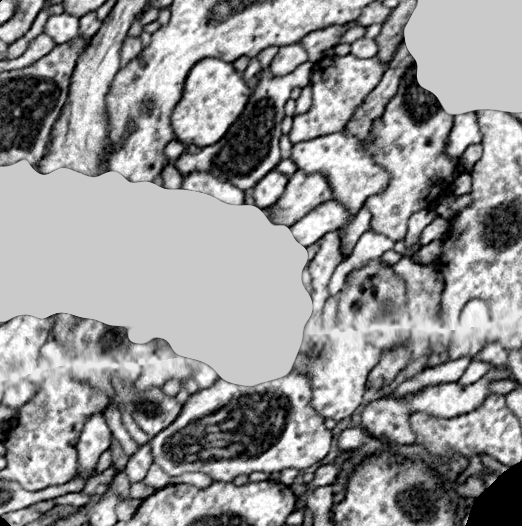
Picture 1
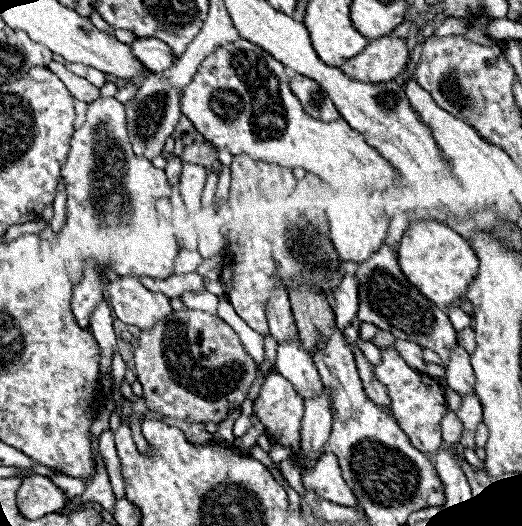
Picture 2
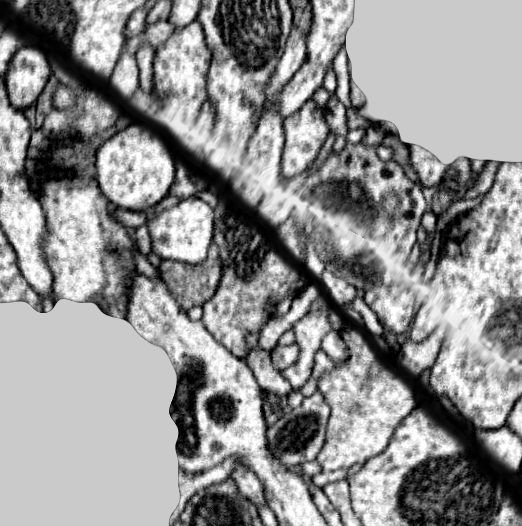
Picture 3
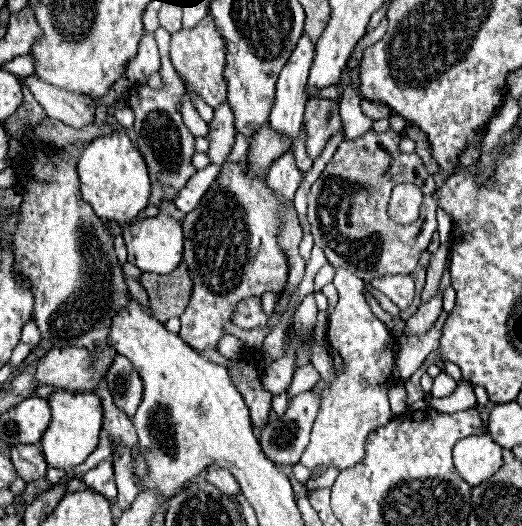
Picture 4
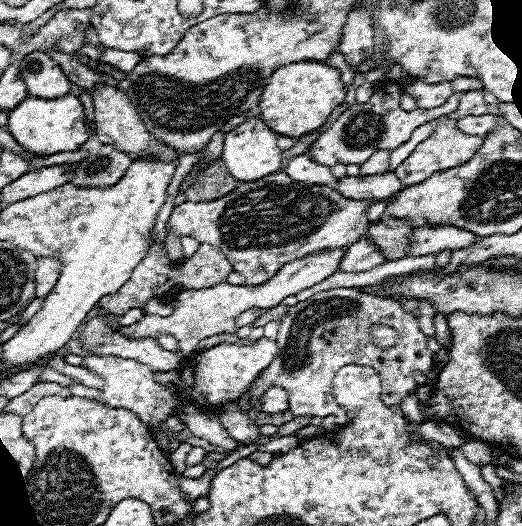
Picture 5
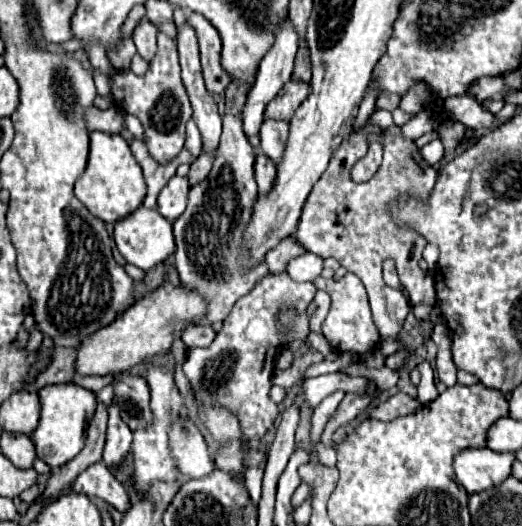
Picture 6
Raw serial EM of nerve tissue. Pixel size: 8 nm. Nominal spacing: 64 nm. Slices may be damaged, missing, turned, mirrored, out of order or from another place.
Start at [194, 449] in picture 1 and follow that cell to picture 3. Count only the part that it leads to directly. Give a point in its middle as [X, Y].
[371, 390]

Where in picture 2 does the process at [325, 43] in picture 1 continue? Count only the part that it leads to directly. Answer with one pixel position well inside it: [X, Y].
[469, 415]

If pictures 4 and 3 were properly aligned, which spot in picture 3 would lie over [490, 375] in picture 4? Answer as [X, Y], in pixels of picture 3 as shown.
[477, 401]

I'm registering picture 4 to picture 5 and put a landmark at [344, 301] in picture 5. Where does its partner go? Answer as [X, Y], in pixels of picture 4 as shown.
[321, 194]

